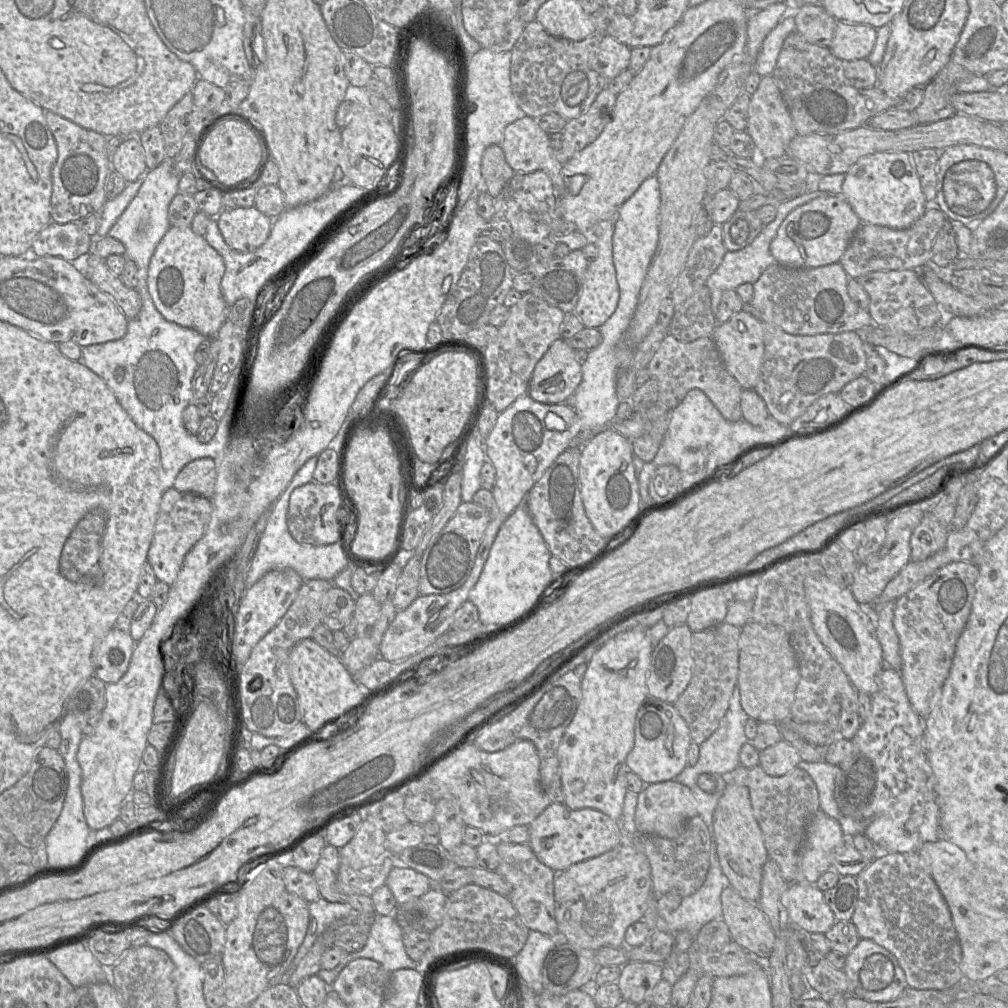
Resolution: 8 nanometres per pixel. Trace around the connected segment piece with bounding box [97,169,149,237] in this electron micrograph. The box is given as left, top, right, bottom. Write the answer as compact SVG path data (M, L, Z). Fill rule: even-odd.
M149 169L141 174L137 180L127 183L126 187L119 195L105 202L100 211L100 224L97 230L98 237L108 235L110 228L114 225L114 223L137 194L148 171Z

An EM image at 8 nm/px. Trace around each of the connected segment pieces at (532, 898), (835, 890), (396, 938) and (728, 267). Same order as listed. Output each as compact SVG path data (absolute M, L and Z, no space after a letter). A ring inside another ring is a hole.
M505 833L485 835L484 842L492 842L500 857L497 873L512 886L509 900L529 930L541 932L552 938L559 938L555 916L554 880L557 873L539 861L529 844L514 844L505 840Z
M841 876L838 883L823 892L824 901L830 907L836 920L849 921L858 903L858 885L856 877Z
M375 914L364 947L357 952L347 953L334 969L320 969L317 975L330 988L342 969L358 958L375 960L391 973L406 968L421 969L420 963L407 955L403 943L403 930L394 915Z
M808 191L799 195L793 199L779 202L777 204L777 215L776 218L769 224L765 225L759 235L745 248L738 251L727 251L723 257L720 266L715 270L713 274L706 281L711 293L711 309L716 317L716 313L721 302L722 294L726 290L736 290L742 284L751 283L754 284L763 274L763 272L776 263L776 259L770 251L770 245L773 239L776 237L777 232L787 215L792 212L795 208L815 199L819 196L833 195L823 191Z

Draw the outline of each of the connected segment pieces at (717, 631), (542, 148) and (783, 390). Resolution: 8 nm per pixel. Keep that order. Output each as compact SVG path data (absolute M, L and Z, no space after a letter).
M726 622L692 633L693 675L687 688L673 705L685 720L692 742L697 745L717 730L729 708L729 701L738 680L740 635L739 627Z
M525 115L509 124L504 130L503 139L499 145L504 152L507 163L515 172L543 171L550 178L558 200L563 197L565 192L562 174L563 163L550 145L549 134L540 128L534 117Z
M763 322L763 325L764 357L754 390L764 400L770 416L780 424L789 426L817 399L829 393L839 393L846 384L866 372L865 343L856 331L838 334L792 335L773 324Z

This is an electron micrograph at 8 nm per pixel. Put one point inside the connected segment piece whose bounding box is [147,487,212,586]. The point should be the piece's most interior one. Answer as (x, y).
(183, 517)

